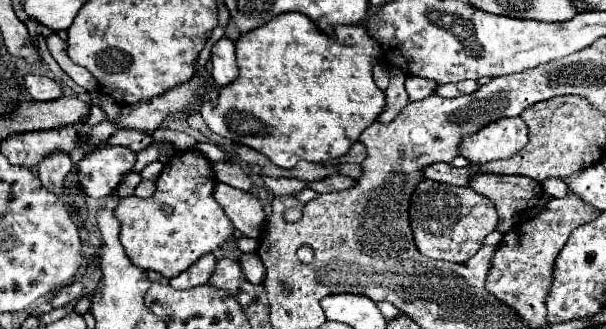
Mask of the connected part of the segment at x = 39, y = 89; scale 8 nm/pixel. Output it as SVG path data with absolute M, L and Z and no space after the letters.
M26 75L24 77L24 85L26 85L26 91L32 95L32 99L36 99L36 101L52 101L52 99L62 95L60 85L56 85L48 77Z

